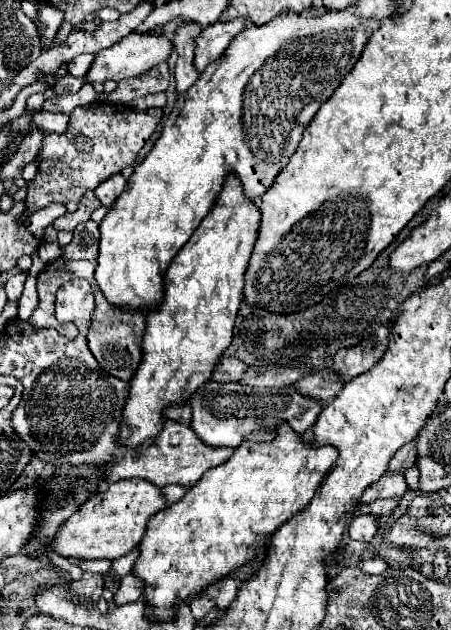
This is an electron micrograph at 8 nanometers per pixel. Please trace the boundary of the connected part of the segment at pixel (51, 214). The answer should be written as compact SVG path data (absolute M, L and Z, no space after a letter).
M62 203L48 205L46 209L40 209L40 211L36 211L34 215L30 215L30 217L26 219L26 227L28 227L28 231L34 233L36 239L44 241L44 229L46 229L48 225L52 225L52 223L54 223L58 217L62 217L64 213L66 213L66 207L64 207Z

